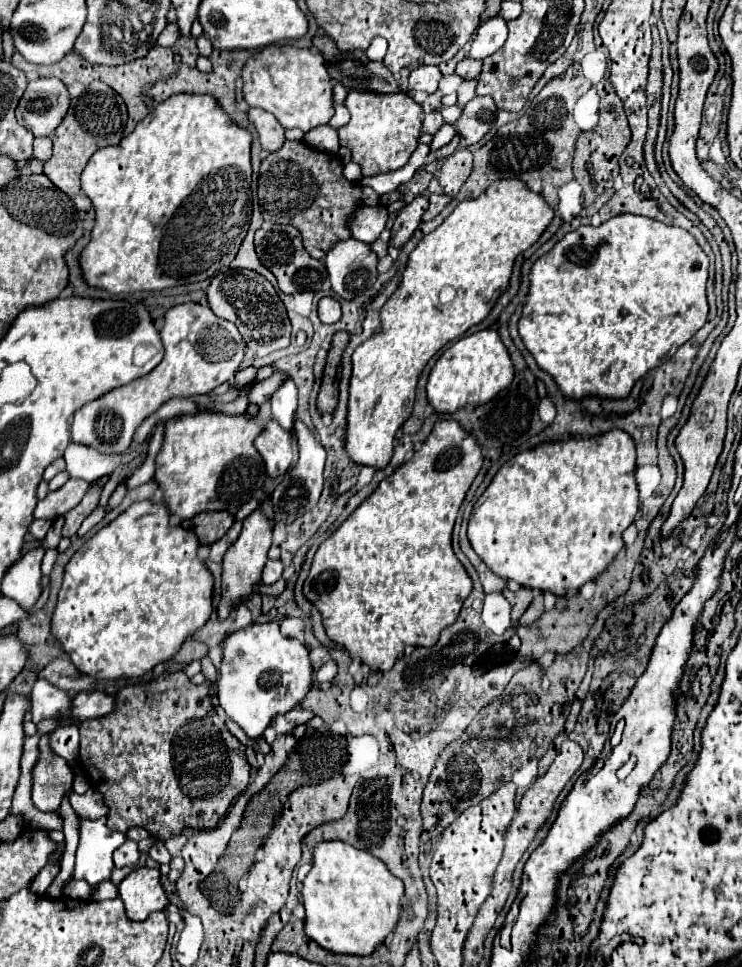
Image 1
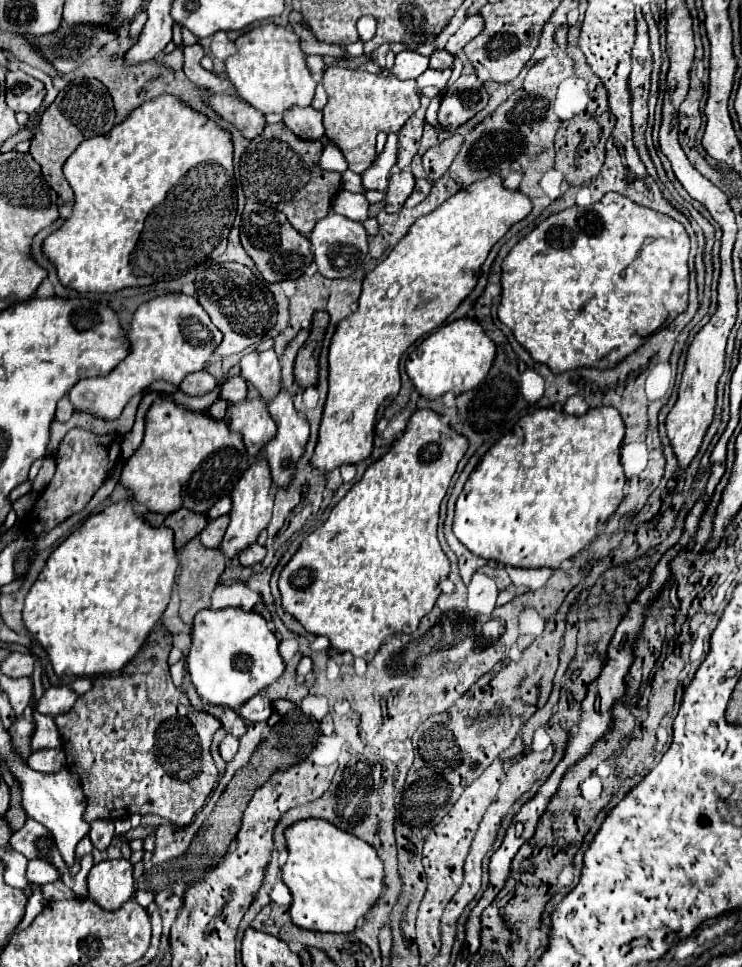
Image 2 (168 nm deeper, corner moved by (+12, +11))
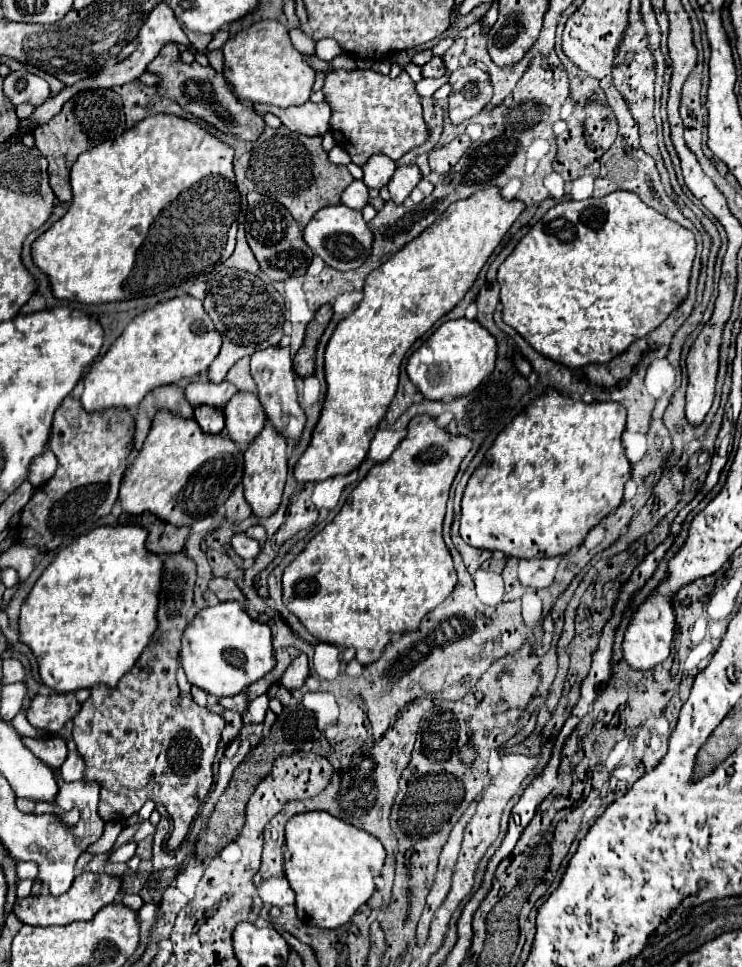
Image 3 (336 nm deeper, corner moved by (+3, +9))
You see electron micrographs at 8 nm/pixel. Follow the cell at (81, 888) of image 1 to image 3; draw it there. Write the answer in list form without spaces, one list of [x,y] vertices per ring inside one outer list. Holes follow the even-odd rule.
[[[19,862],[17,864],[17,876],[21,880],[25,880],[25,878],[37,880],[39,878],[39,866],[35,862]]]

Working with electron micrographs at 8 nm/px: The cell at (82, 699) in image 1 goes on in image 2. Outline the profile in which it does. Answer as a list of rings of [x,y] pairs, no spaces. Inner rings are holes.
[[[50,686],[44,690],[40,700],[36,702],[36,712],[46,716],[58,716],[72,710],[76,702],[76,694],[68,686]]]

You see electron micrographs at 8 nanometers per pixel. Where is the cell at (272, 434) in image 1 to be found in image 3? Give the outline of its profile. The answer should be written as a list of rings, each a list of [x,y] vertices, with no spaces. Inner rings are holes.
[[[239,392],[239,398],[231,398],[231,402],[223,408],[225,414],[225,434],[237,444],[251,444],[259,430],[265,428],[267,414],[263,412],[263,404],[257,394]]]

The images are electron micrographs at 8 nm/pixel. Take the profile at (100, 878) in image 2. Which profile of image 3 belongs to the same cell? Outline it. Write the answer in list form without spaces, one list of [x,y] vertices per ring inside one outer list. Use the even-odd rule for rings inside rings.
[[[83,872],[75,878],[75,886],[71,886],[71,890],[59,898],[51,896],[51,894],[41,894],[41,896],[27,896],[23,900],[15,902],[13,912],[31,926],[53,926],[53,924],[71,924],[75,920],[89,920],[93,918],[103,906],[109,906],[117,900],[117,896],[121,894],[121,876],[113,876],[113,874],[95,874],[95,872]],[[97,880],[99,888],[91,890],[91,882]]]

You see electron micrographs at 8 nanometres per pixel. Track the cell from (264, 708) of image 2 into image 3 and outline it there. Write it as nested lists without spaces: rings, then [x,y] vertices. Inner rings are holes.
[[[239,694],[237,698],[223,698],[223,700],[219,700],[219,704],[223,708],[227,708],[227,710],[235,710],[235,712],[243,714],[247,710],[247,706],[249,706],[249,700],[247,700],[245,694]]]

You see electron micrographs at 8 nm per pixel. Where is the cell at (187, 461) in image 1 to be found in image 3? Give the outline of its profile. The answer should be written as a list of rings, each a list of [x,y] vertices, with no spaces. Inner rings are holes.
[[[159,410],[139,456],[125,472],[119,500],[129,514],[153,512],[169,524],[191,526],[223,508],[243,472],[243,450],[227,434],[207,434],[193,418]]]

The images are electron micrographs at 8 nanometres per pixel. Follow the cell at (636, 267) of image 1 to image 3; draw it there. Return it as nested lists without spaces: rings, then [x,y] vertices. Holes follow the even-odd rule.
[[[611,192],[609,196],[603,198],[589,198],[589,200],[565,200],[559,202],[555,208],[551,208],[525,236],[523,240],[515,246],[511,256],[499,266],[497,280],[501,284],[501,304],[503,304],[503,322],[513,326],[539,354],[545,358],[551,358],[559,364],[565,364],[569,368],[579,368],[587,364],[607,364],[615,356],[623,354],[635,342],[635,338],[643,338],[649,332],[653,332],[685,298],[689,292],[689,278],[691,278],[691,266],[695,258],[695,236],[691,230],[679,226],[677,222],[669,220],[667,216],[659,214],[657,210],[649,208],[647,204],[641,202],[641,198],[633,192]]]

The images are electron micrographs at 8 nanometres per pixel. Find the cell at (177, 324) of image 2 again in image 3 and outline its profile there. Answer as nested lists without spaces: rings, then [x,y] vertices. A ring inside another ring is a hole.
[[[179,296],[161,302],[155,308],[135,316],[109,352],[91,366],[83,378],[85,390],[81,394],[81,404],[91,412],[107,408],[133,410],[155,386],[199,376],[209,368],[219,350],[221,334],[203,310],[201,300],[193,296]]]

